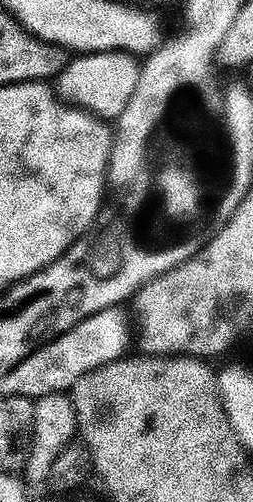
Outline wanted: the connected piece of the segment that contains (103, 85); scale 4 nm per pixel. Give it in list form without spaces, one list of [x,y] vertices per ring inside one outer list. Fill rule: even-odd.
[[[104,50],[98,54],[78,53],[70,57],[65,67],[57,73],[55,93],[62,102],[68,102],[78,110],[87,110],[102,120],[115,120],[131,99],[138,69],[138,59],[119,50]]]

